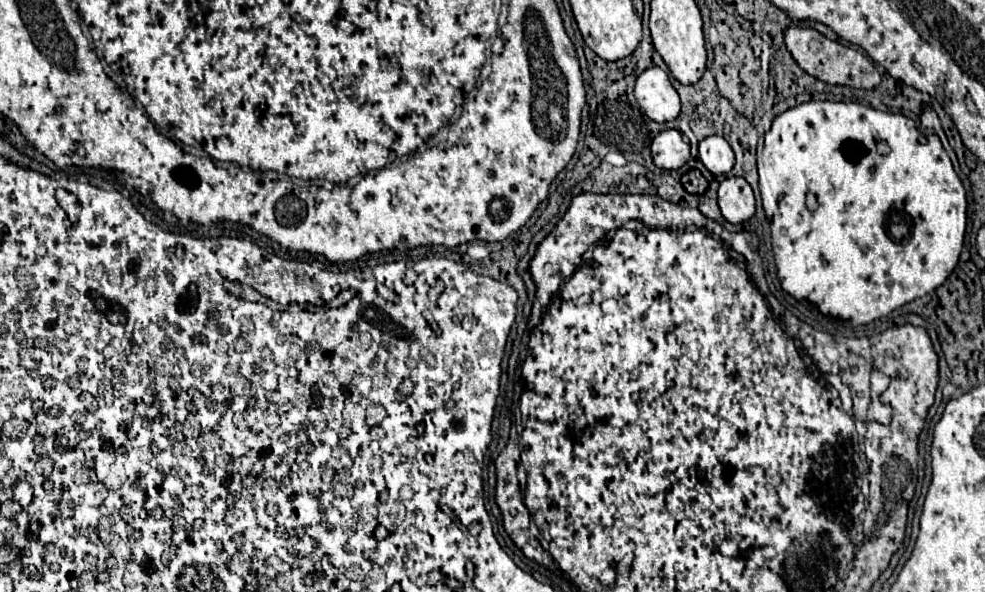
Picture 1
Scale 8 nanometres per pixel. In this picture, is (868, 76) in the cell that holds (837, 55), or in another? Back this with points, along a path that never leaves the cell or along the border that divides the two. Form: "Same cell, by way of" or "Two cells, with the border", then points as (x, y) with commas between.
Same cell, by way of (854, 69)

